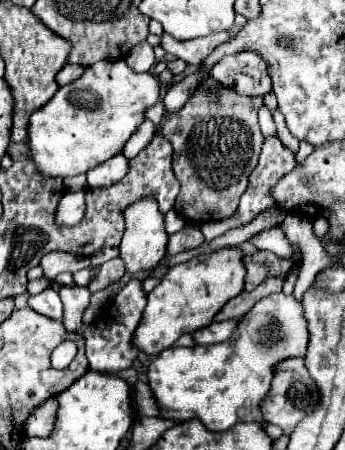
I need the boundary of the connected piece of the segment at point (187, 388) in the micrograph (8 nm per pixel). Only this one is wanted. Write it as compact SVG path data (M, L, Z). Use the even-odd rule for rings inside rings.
M270 294L256 302L250 312L240 320L236 336L222 344L214 346L194 346L194 348L180 348L172 346L160 352L152 364L148 366L148 386L156 398L160 418L166 420L192 420L198 418L204 422L208 430L228 430L240 422L258 422L262 424L260 416L260 400L270 390L274 378L274 366L288 358L288 356L304 356L308 346L308 330L304 320L302 304L290 294Z

